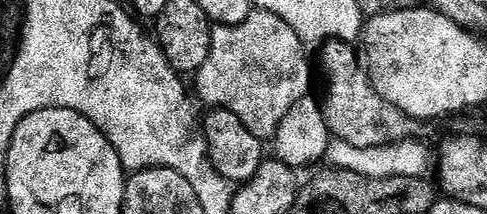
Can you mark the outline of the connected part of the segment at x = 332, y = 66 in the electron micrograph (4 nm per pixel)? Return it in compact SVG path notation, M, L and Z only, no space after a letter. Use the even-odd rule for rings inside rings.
M328 40L321 45L320 51L322 72L326 75L326 97L320 103L320 113L331 137L357 148L384 146L407 139L409 132L406 131L412 127L411 121L401 112L395 112L376 94L360 63L355 45L340 40Z

